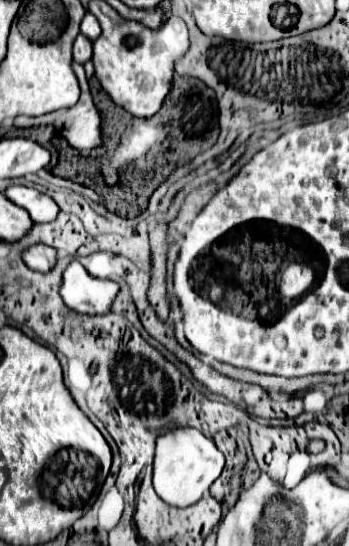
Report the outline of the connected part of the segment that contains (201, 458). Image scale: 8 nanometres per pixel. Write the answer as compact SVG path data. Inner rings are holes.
M195 428L171 430L157 438L155 450L155 470L153 470L153 488L157 496L175 508L185 508L203 498L209 486L219 478L225 458L217 450L211 438L205 438Z

